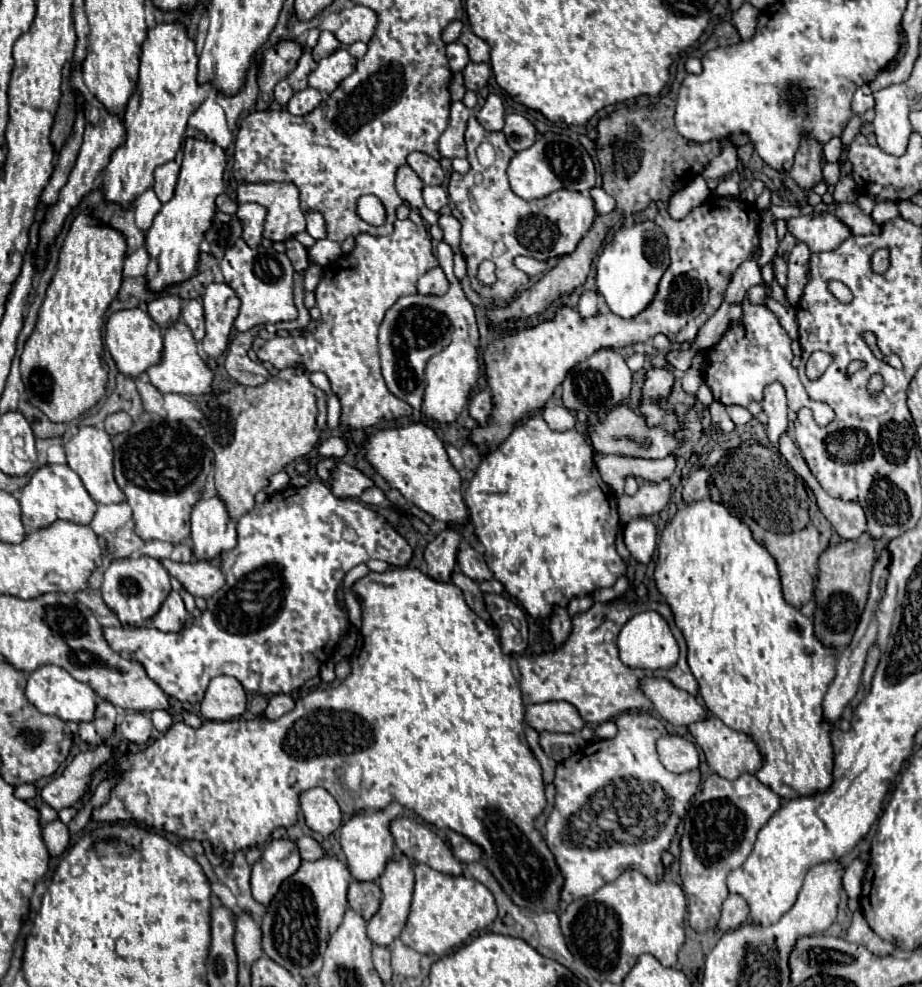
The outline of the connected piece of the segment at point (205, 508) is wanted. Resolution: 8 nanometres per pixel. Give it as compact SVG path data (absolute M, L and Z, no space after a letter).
M219 497L201 499L191 513L191 539L193 557L209 561L237 545L235 521L229 519L225 505Z

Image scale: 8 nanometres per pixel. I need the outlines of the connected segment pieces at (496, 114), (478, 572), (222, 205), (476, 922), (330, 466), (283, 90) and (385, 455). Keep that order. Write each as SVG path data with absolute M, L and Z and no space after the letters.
M489 95L483 109L477 111L477 121L491 133L501 131L505 127L505 107L501 97Z
M473 547L461 549L459 555L457 555L457 563L459 563L461 573L465 573L467 577L471 577L471 579L477 581L477 583L493 579L493 571L491 571L489 565L485 563L483 555L477 553Z
M225 193L217 197L217 209L219 209L219 211L233 215L233 213L237 211L237 207L239 207L239 205L237 205L229 195L225 195Z
M423 863L413 865L413 871L415 871L415 893L413 893L413 903L411 903L411 913L409 913L407 925L401 933L401 941L407 947L411 947L423 955L445 955L447 951L459 947L473 931L491 925L493 919L497 917L497 907L495 907L495 899L493 899L491 891L477 879L473 879L469 875L445 875Z
M321 459L317 465L315 465L315 469L317 469L317 473L319 473L319 477L323 479L323 481L331 481L331 473L335 471L335 459Z
M287 81L277 83L277 87L275 87L275 99L277 99L277 103L279 103L281 107L287 107L287 103L289 103L291 95L293 95L293 89L289 87L289 83L287 83Z
M411 423L399 429L381 429L367 439L365 449L375 471L381 473L391 487L399 489L407 501L451 527L463 527L469 523L467 505L461 495L461 477L451 465L443 441L431 427L423 423Z

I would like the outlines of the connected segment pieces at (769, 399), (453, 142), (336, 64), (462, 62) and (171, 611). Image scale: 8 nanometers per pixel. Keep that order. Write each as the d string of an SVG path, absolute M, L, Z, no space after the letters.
M771 383L765 387L765 397L763 397L763 411L769 417L767 423L767 435L769 441L773 445L777 445L781 433L787 431L787 397L785 397L785 389L781 387L781 383Z
M455 101L455 103L451 105L449 125L447 125L445 133L439 137L439 143L437 143L437 145L439 145L439 153L441 153L443 157L455 159L455 157L465 157L465 155L467 155L463 133L465 133L469 115L471 115L471 111L469 111L461 101Z
M345 47L337 49L317 63L317 69L309 75L309 87L333 93L337 85L355 71L355 63L355 57L351 57Z
M459 41L455 43L449 43L447 45L447 59L449 59L449 65L451 65L451 71L453 73L459 73L465 69L465 65L469 63L469 53L467 53L467 47Z
M171 591L171 595L165 599L157 615L153 615L151 625L159 631L181 631L181 627L185 625L185 619L187 619L187 611L185 611L183 599L177 591Z

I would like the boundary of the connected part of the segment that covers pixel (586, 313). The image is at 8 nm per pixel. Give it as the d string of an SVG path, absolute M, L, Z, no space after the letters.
M583 293L577 305L577 311L583 319L593 317L597 313L597 293Z

